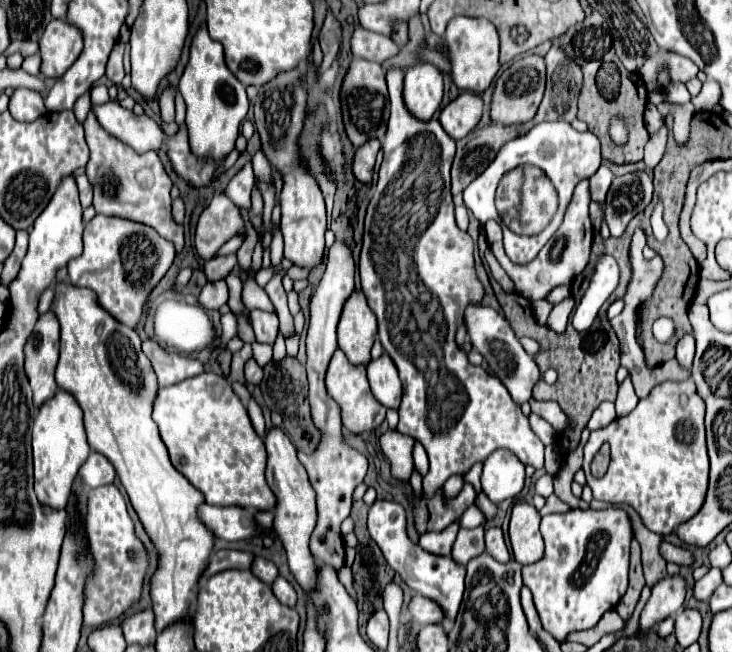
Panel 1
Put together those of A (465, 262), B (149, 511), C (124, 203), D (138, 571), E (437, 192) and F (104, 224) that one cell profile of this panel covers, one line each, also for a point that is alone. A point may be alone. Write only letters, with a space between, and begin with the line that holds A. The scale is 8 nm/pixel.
A E
B
C
D
F

